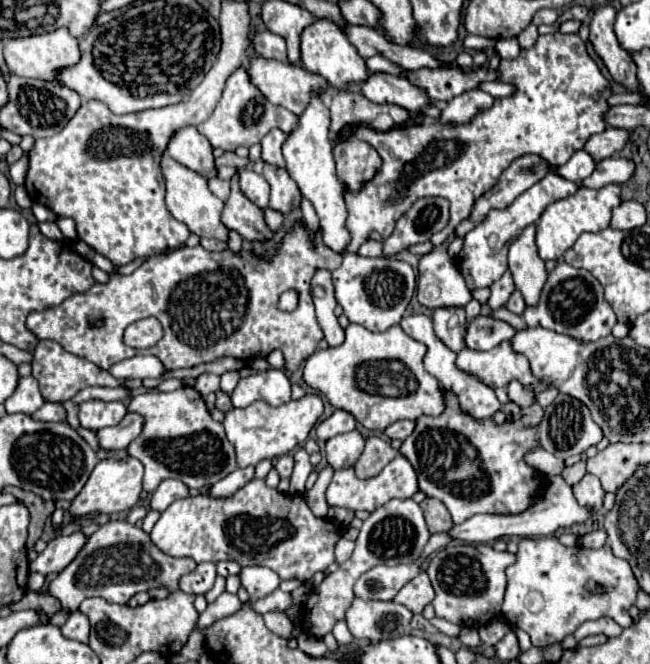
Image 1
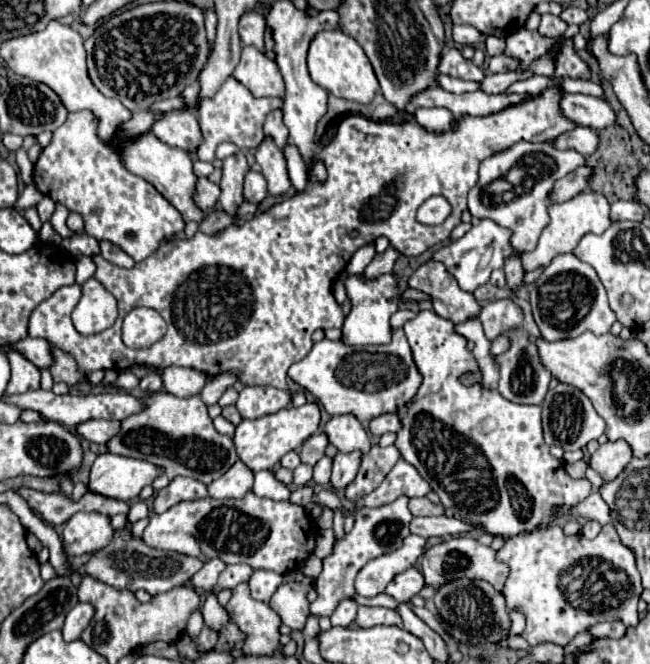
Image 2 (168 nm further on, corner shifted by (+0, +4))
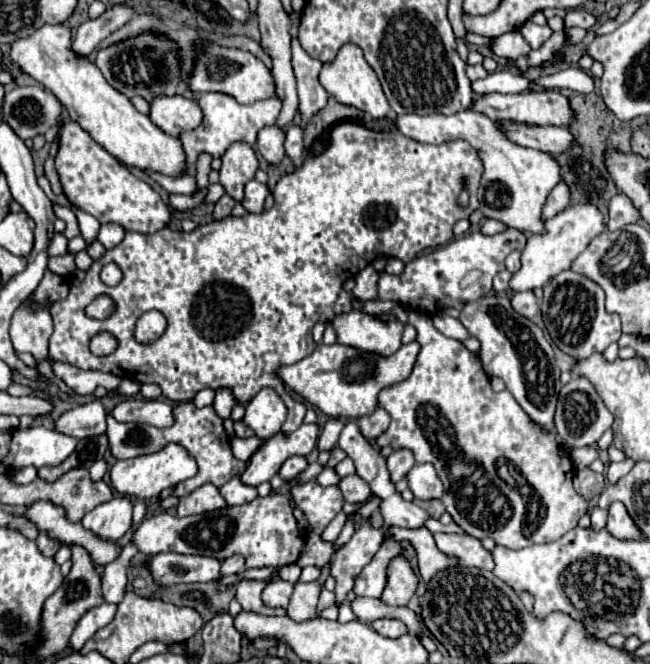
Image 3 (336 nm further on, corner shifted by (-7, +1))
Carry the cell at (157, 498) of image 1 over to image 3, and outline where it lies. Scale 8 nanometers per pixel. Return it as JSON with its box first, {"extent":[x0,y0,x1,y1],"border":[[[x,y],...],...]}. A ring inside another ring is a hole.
{"extent":[178,484,226,516],"border":[[[204,484],[196,492],[182,496],[178,504],[178,516],[192,516],[192,514],[204,514],[212,510],[226,508],[226,500],[222,498],[220,490],[214,484]]]}

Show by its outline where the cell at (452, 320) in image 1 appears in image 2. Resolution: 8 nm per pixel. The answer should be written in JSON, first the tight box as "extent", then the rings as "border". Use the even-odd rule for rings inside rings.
{"extent":[395,311,593,539],"border":[[[421,311],[415,319],[407,321],[403,329],[411,343],[413,359],[421,369],[423,383],[417,397],[399,409],[403,429],[397,433],[395,445],[401,457],[411,463],[439,495],[447,517],[457,517],[509,539],[523,531],[549,525],[555,519],[555,505],[573,507],[591,493],[593,487],[585,477],[573,481],[563,471],[563,465],[559,465],[559,459],[551,457],[541,433],[541,405],[517,405],[503,399],[499,391],[483,389],[481,385],[461,385],[459,375],[479,365],[473,353],[467,351],[467,339],[455,331],[449,319],[439,317],[435,311]]]}

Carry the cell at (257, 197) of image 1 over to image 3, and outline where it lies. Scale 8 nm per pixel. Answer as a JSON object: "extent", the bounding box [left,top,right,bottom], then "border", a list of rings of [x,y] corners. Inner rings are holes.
{"extent":[242,180,266,212],"border":[[[250,180],[244,188],[244,198],[242,198],[242,206],[248,212],[262,212],[264,210],[264,200],[266,200],[266,184],[260,184],[258,180]]]}

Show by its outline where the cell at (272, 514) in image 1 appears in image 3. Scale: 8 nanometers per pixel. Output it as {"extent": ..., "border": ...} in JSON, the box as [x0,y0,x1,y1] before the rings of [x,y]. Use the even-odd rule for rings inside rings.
{"extent":[130,494,304,568],"border":[[[270,494],[266,498],[258,496],[242,506],[228,506],[220,512],[196,514],[188,518],[170,516],[168,512],[152,514],[136,526],[130,540],[144,554],[178,552],[212,556],[218,560],[226,560],[232,554],[242,554],[246,558],[246,568],[294,564],[304,546],[304,536],[292,514],[290,498],[282,494]]]}

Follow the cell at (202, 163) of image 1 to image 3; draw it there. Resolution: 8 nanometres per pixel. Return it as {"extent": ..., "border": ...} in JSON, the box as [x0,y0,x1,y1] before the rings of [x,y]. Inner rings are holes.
{"extent":[148,94,202,136],"border":[[[180,94],[176,96],[154,96],[150,102],[148,118],[162,128],[170,136],[178,136],[180,132],[194,130],[200,120],[202,112],[200,106]]]}

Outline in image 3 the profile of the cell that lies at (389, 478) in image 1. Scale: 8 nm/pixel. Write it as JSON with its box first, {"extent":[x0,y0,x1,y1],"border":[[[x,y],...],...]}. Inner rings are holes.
{"extent":[408,464,444,500],"border":[[[416,464],[408,472],[408,488],[420,500],[442,498],[442,494],[444,494],[442,482],[440,482],[440,478],[438,478],[438,474],[436,474],[432,464]]]}

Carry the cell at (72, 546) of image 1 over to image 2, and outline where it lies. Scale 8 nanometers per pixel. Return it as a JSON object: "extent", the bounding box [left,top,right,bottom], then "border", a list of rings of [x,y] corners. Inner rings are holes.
{"extent":[63,513,113,557],"border":[[[77,513],[73,515],[63,529],[63,553],[67,557],[81,557],[85,553],[93,553],[105,547],[113,537],[113,529],[109,525],[109,517],[101,517],[99,513]]]}

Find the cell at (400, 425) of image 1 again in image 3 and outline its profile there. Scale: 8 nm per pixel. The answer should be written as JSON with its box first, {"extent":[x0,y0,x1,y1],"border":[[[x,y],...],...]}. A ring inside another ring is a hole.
{"extent":[358,408,390,442],"border":[[[376,408],[370,416],[362,416],[358,418],[358,426],[360,426],[360,432],[362,436],[368,440],[368,442],[374,442],[376,436],[380,436],[390,424],[390,416],[384,408]]]}

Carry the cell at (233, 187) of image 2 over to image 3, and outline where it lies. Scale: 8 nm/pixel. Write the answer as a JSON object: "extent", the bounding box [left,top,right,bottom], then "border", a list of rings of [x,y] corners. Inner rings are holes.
{"extent":[220,142,258,202],"border":[[[234,142],[222,156],[220,182],[224,190],[234,200],[240,202],[244,198],[246,182],[254,178],[256,170],[258,170],[258,158],[254,148],[246,142]]]}

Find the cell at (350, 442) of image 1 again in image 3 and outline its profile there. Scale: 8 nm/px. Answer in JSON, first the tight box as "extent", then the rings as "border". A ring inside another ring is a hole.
{"extent":[340,476,372,504],"border":[[[346,476],[340,482],[340,490],[344,494],[344,500],[350,504],[362,504],[372,496],[372,490],[368,488],[368,484],[360,478],[360,476]]]}

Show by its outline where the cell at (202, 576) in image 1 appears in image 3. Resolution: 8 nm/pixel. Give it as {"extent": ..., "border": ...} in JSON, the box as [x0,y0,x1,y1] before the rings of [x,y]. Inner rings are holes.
{"extent":[222,554,246,576],"border":[[[234,554],[230,558],[226,558],[222,562],[222,576],[228,576],[228,574],[238,574],[242,572],[246,566],[244,566],[244,558],[240,554]]]}

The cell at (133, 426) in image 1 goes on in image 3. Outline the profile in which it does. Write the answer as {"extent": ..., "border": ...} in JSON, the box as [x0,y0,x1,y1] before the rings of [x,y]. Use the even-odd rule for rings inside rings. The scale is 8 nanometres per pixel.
{"extent":[54,400,106,438],"border":[[[100,400],[62,412],[54,420],[54,430],[72,438],[88,438],[106,432],[106,412]]]}

